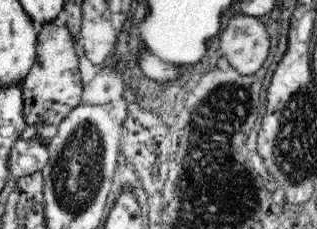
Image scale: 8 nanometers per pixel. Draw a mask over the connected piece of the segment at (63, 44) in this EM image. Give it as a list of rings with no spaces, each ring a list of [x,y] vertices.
[[[57,21],[43,24],[37,37],[36,59],[22,82],[25,123],[34,126],[37,139],[49,140],[56,135],[59,123],[80,103],[83,80],[79,73],[79,57],[71,31]]]

